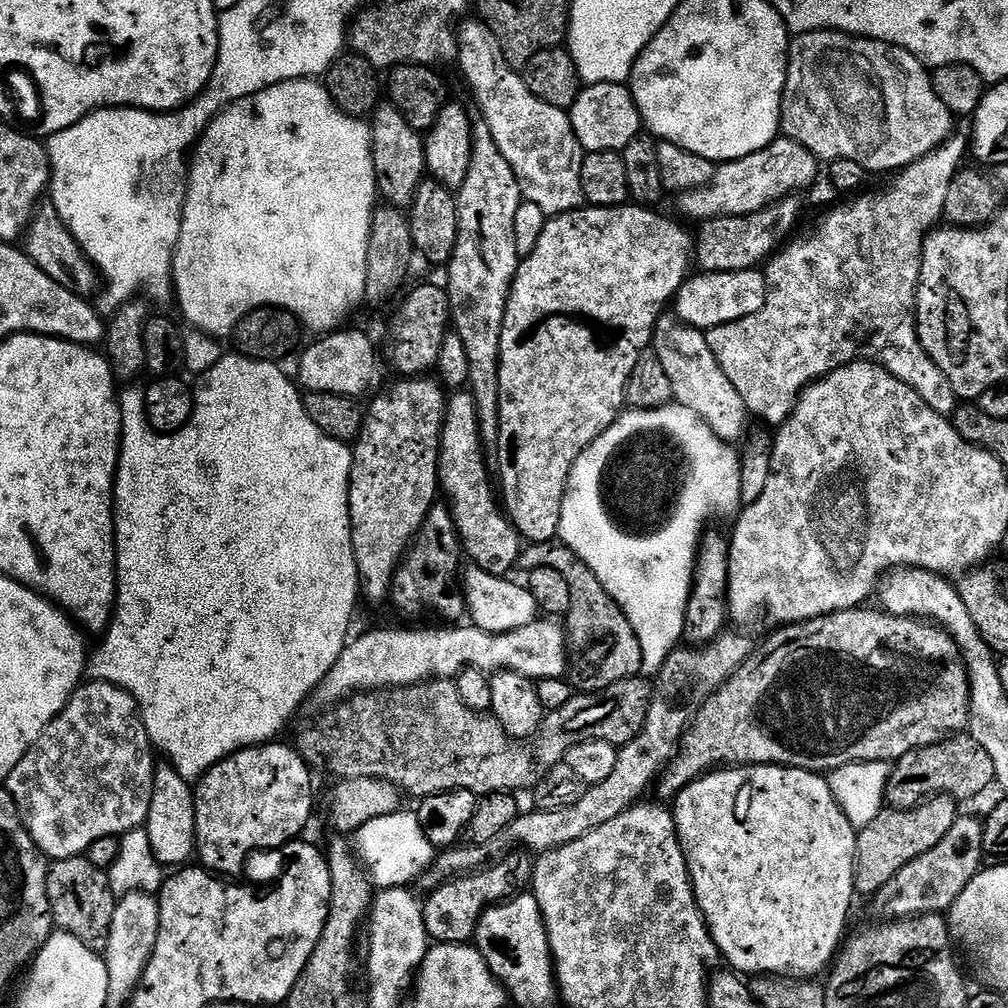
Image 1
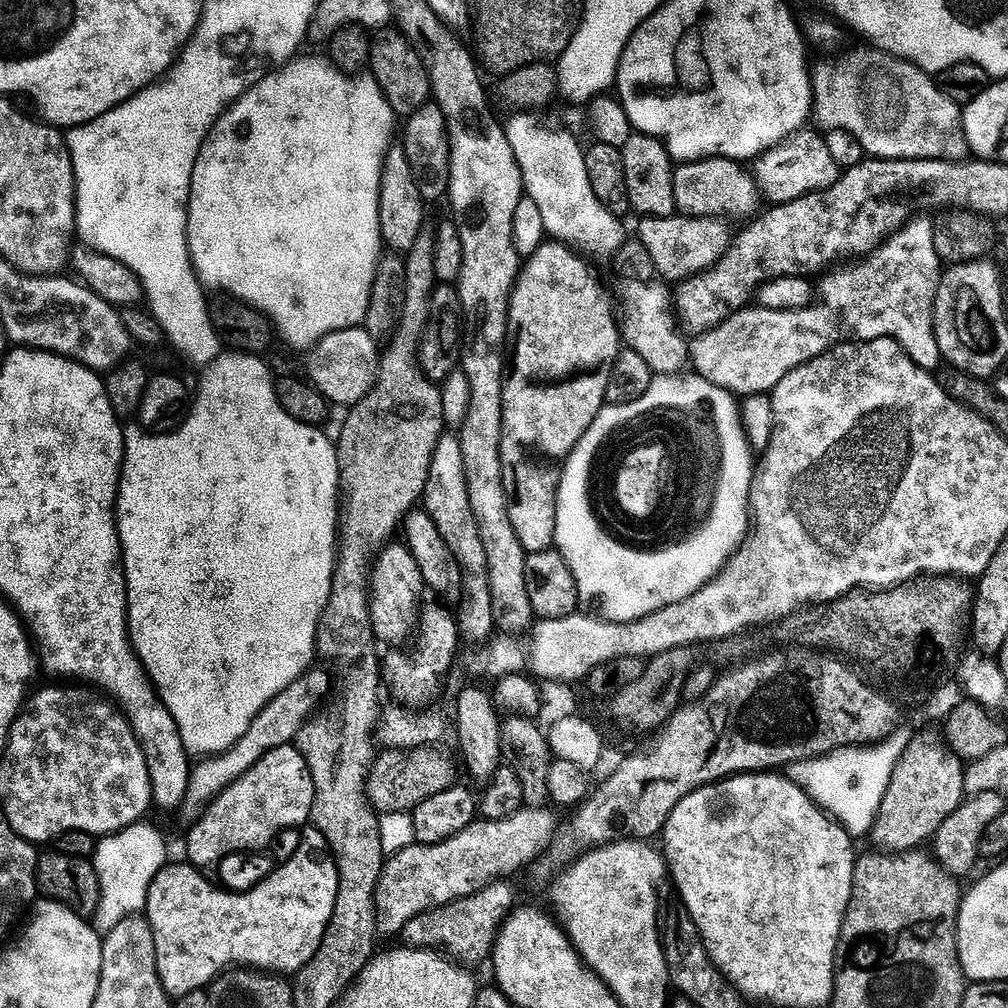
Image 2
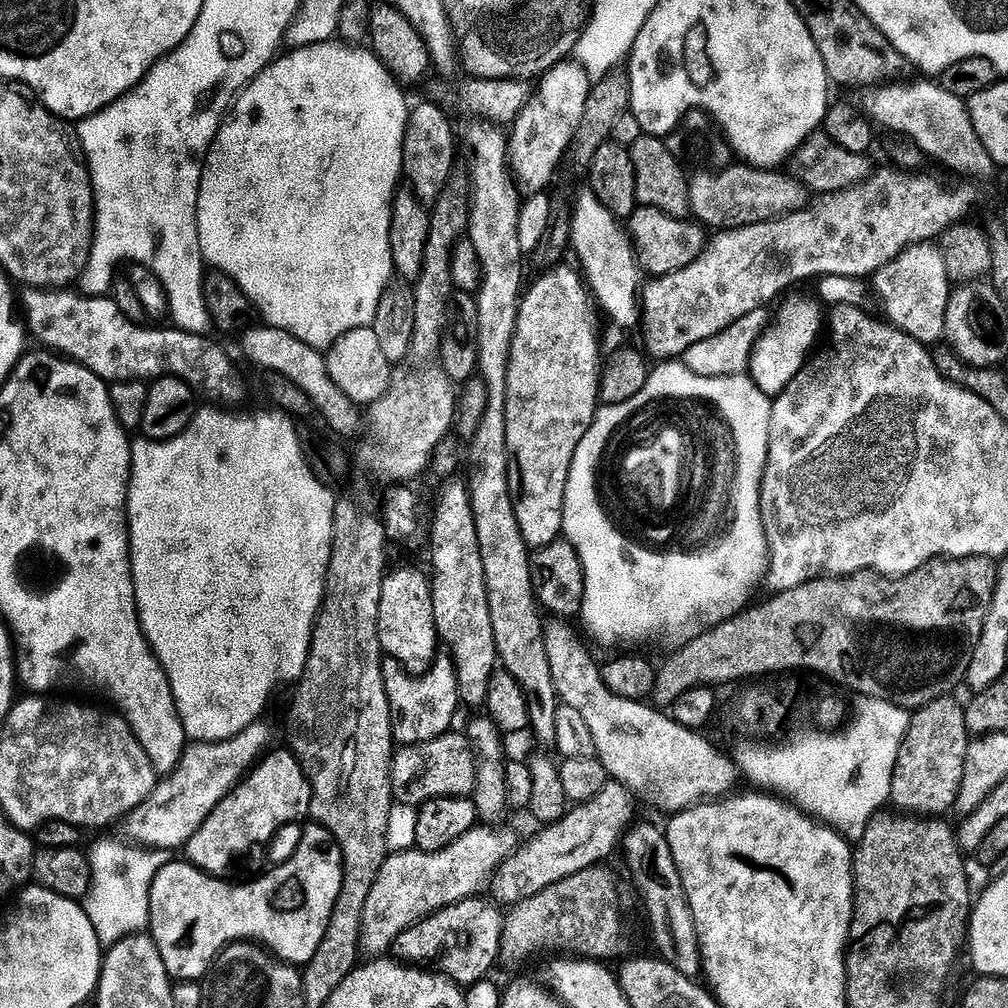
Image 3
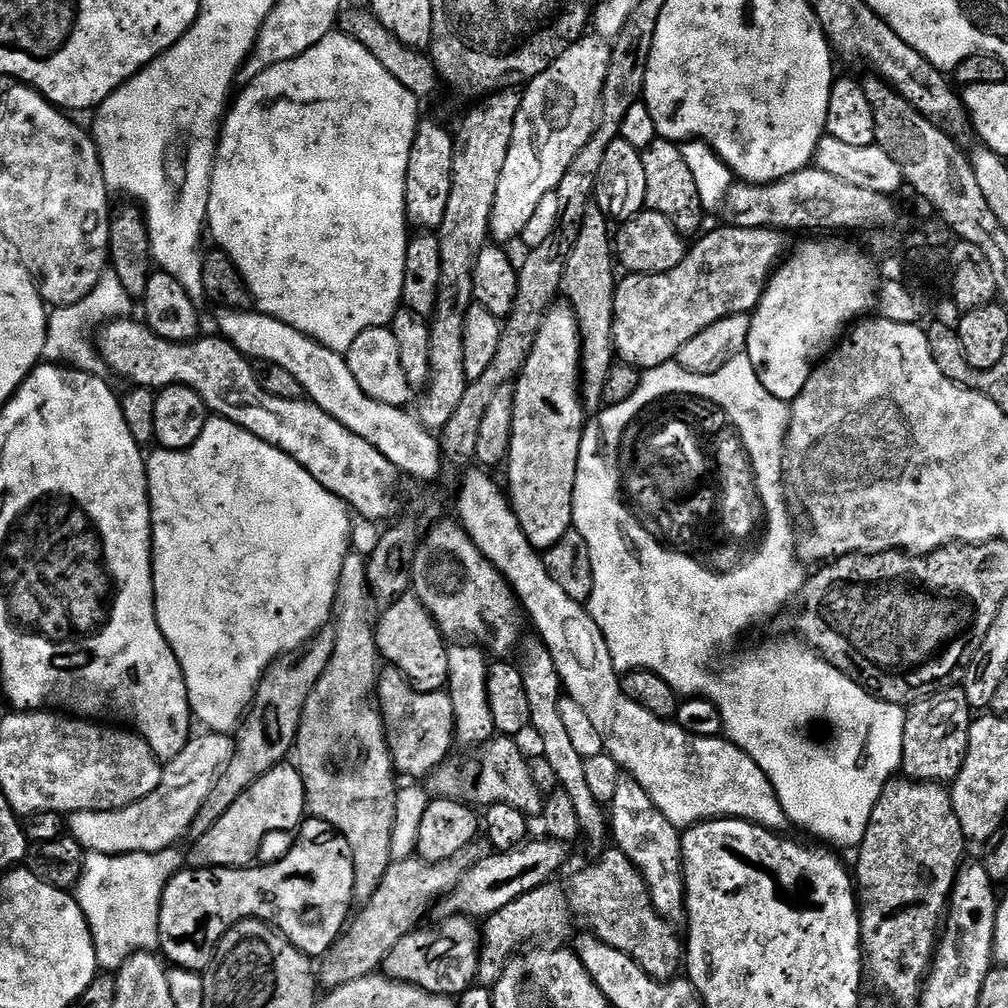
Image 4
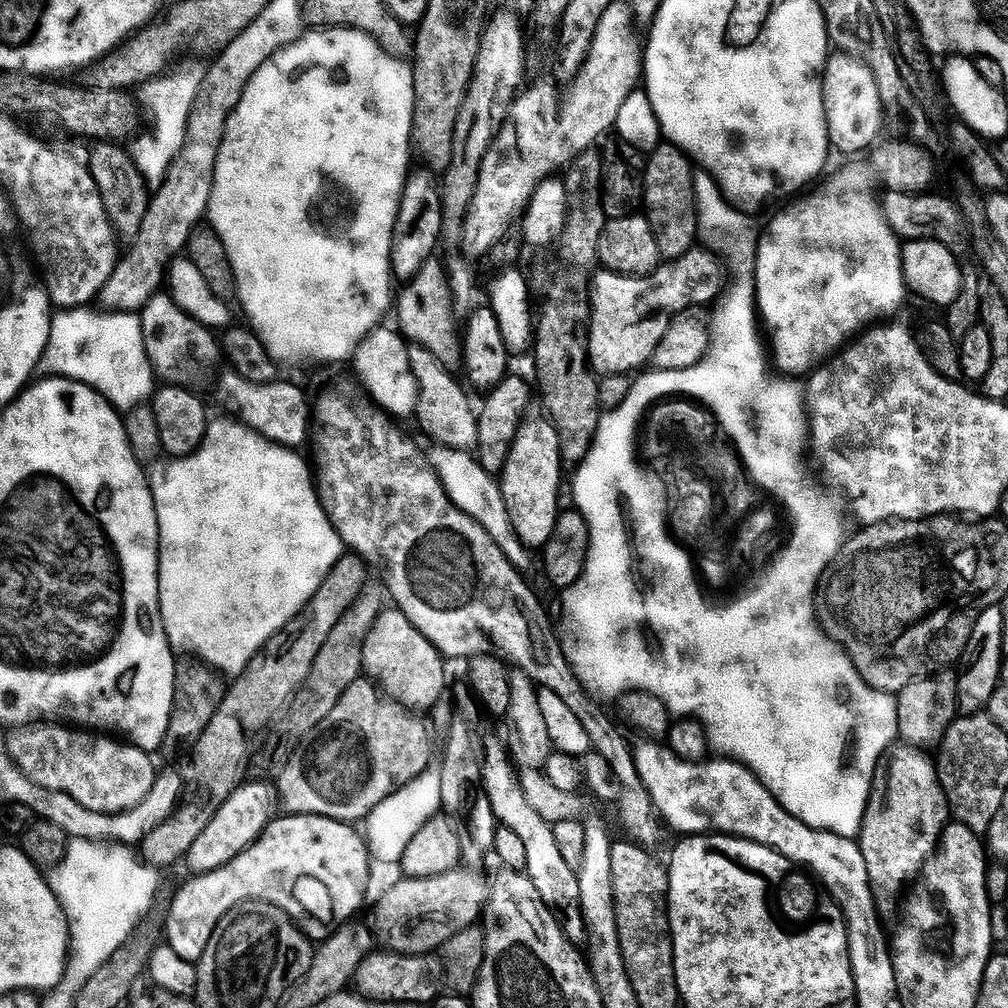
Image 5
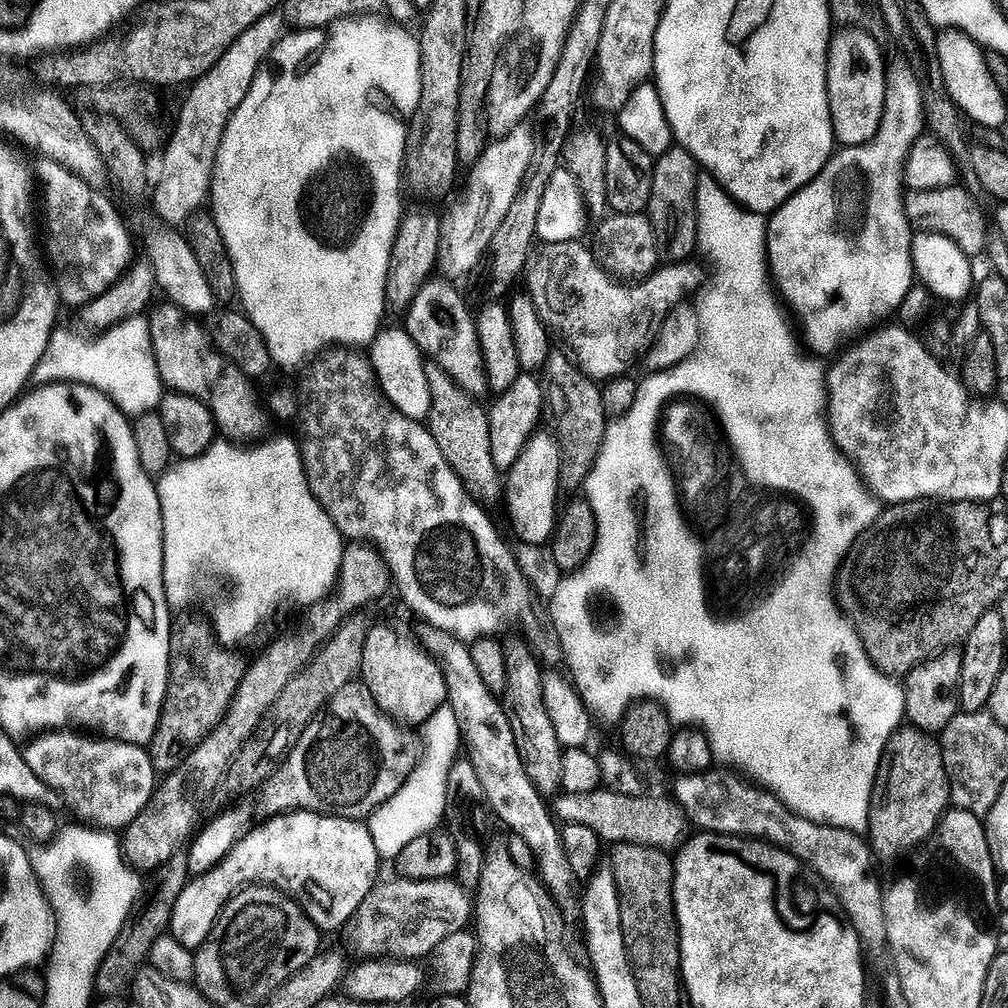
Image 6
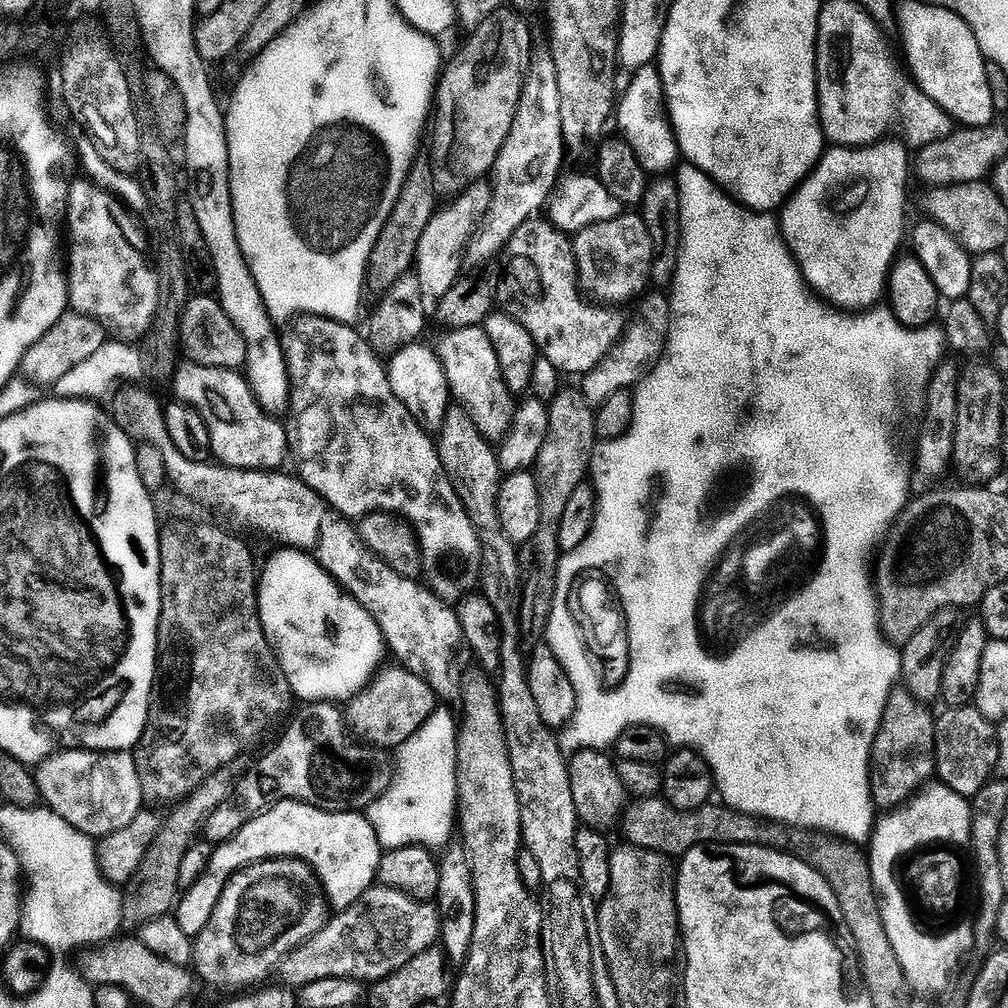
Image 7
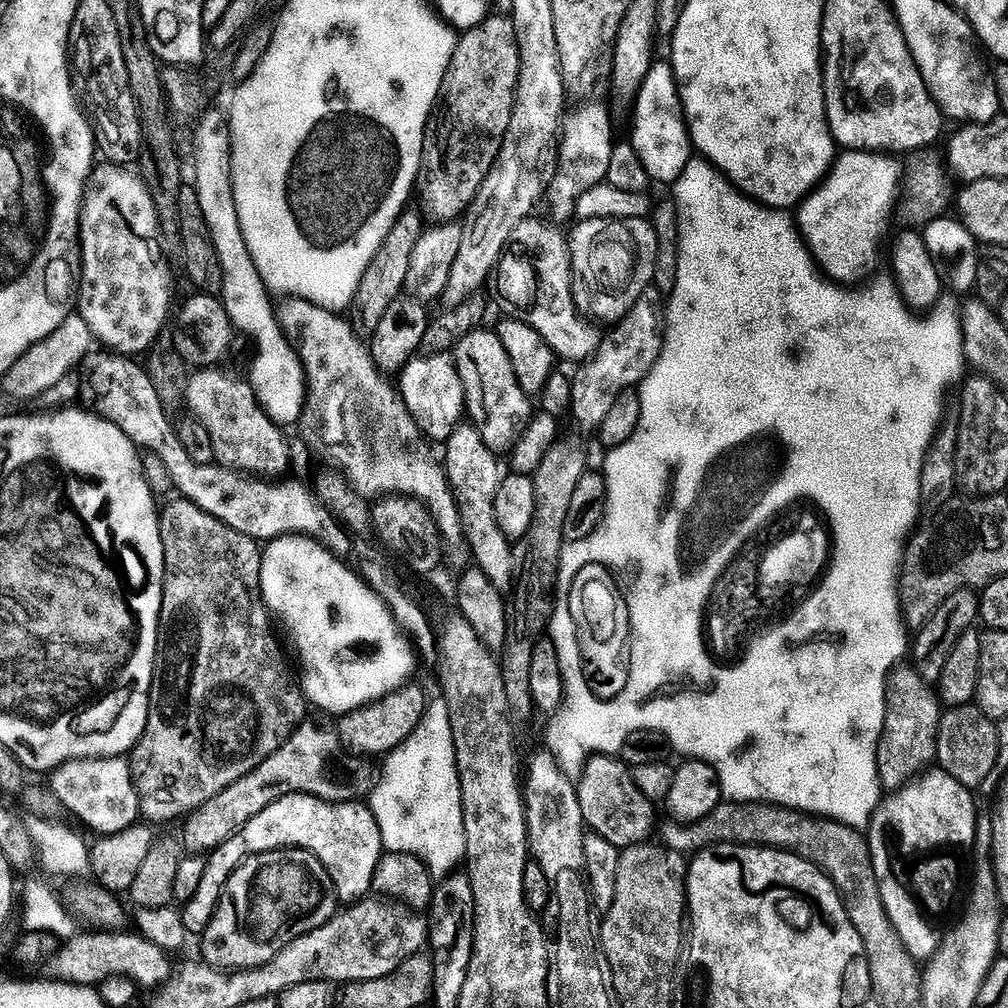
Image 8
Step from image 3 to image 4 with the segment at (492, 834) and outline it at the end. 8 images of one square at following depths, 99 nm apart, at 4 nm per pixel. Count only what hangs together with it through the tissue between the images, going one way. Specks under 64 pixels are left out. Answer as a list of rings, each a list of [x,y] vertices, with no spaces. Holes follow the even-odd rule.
[[[416,858],[389,864],[374,894],[367,897],[366,906],[347,923],[328,953],[321,957],[318,978],[319,981],[321,978],[325,989],[331,990],[358,977],[373,975],[383,965],[385,954],[393,948],[394,943],[423,921],[420,919],[428,903],[456,888],[458,878],[452,867],[454,864],[451,860],[425,864]]]

